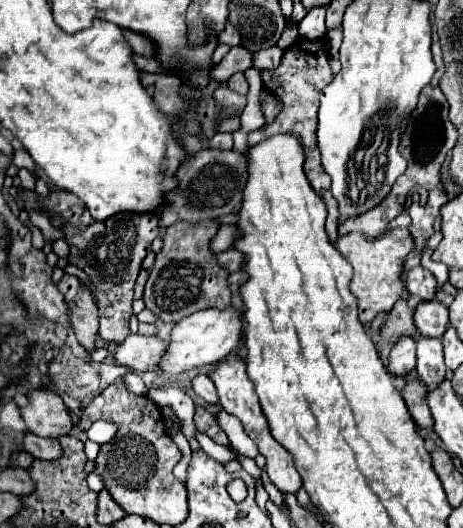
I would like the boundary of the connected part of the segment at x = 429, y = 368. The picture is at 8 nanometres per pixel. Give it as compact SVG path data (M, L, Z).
M419 337L417 341L417 373L421 379L437 387L445 379L445 363L443 363L443 345L439 339L429 339L429 337Z

